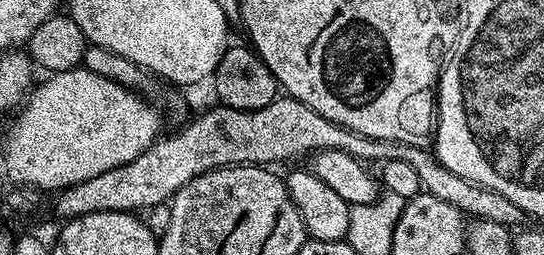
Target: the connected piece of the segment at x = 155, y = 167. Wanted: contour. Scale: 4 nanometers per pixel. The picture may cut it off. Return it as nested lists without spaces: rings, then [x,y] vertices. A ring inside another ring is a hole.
[[[277,96],[266,107],[254,111],[232,109],[219,103],[213,106],[213,109],[198,114],[181,133],[161,136],[150,148],[142,151],[138,159],[130,159],[130,163],[114,167],[114,171],[102,171],[102,175],[94,175],[94,179],[59,190],[52,205],[53,211],[60,216],[59,220],[71,221],[74,217],[91,213],[136,213],[140,209],[152,209],[163,201],[164,204],[171,202],[178,190],[186,187],[186,183],[212,169],[225,169],[228,165],[272,167],[275,161],[296,161],[323,149],[340,149],[365,163],[403,159],[417,172],[425,192],[458,207],[465,215],[509,227],[517,226],[517,221],[523,220],[521,209],[510,199],[442,167],[431,150],[419,145],[400,145],[386,139],[370,139],[361,133],[343,129],[293,97]]]

